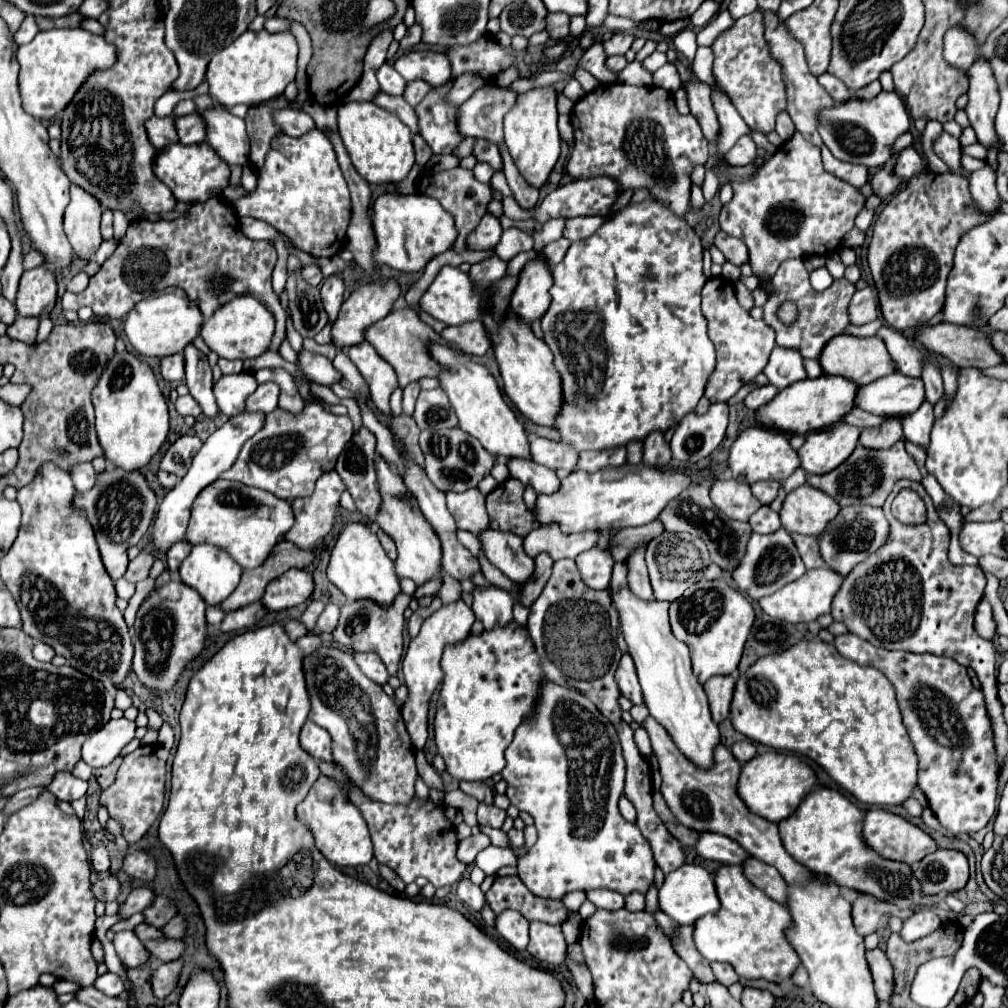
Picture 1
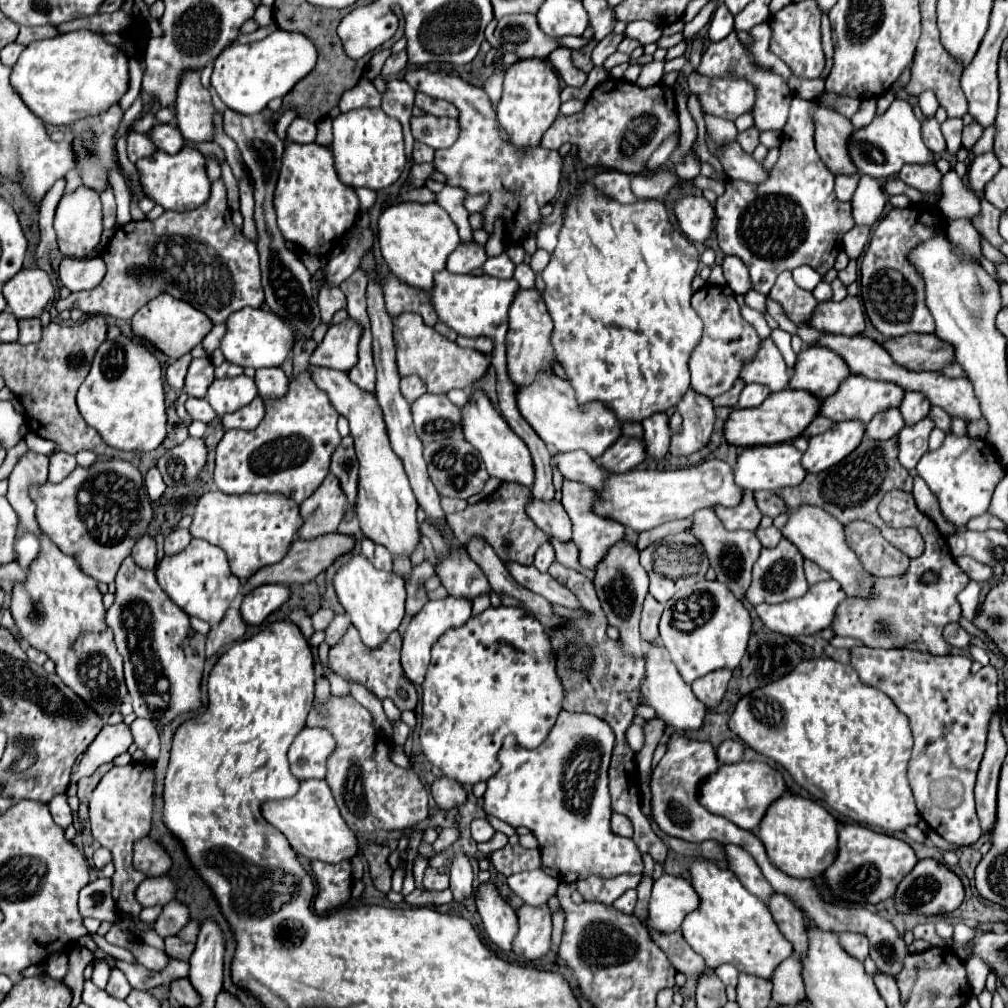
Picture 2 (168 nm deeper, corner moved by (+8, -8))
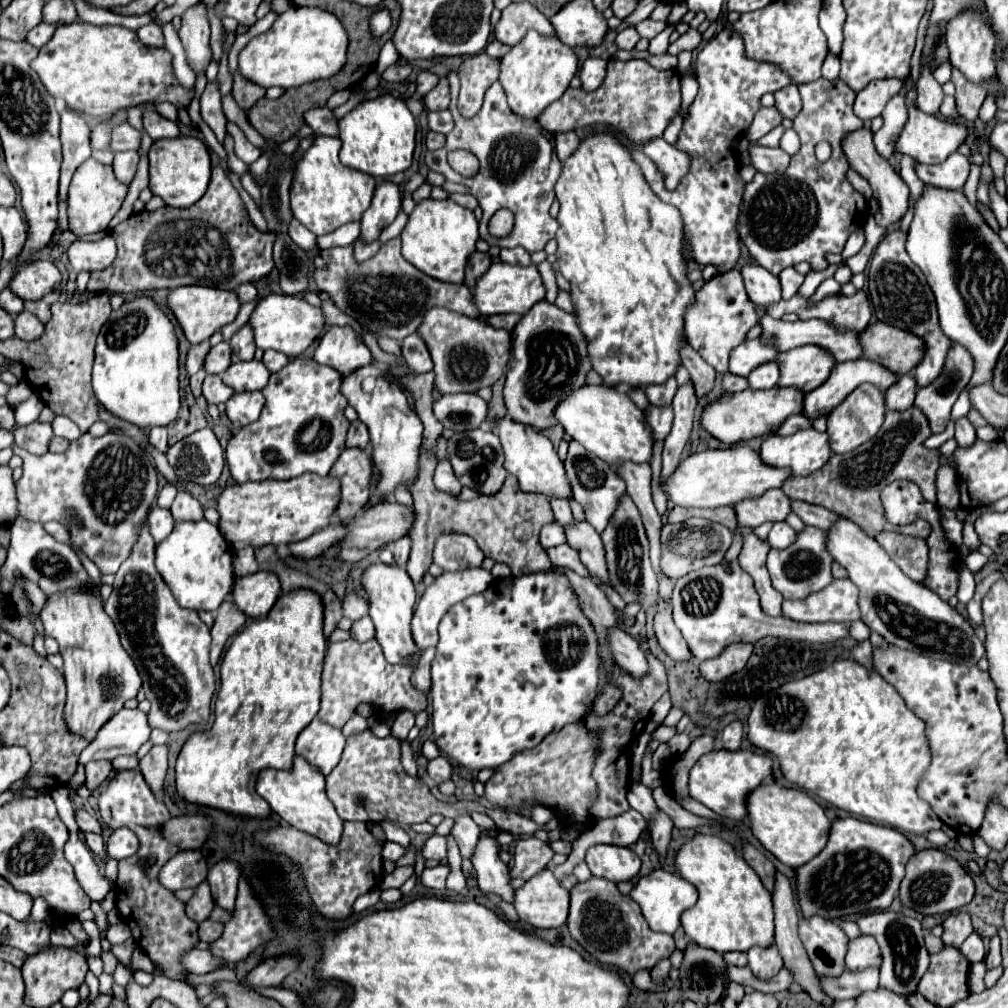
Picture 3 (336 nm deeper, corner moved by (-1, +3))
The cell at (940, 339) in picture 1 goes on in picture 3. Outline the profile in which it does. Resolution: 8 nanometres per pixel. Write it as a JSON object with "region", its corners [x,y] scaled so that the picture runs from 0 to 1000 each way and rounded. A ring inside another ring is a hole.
{"region":[[[877,319],[861,323],[853,337],[857,355],[873,359],[893,373],[907,367],[913,361],[913,355],[917,355],[917,341],[911,333]]]}

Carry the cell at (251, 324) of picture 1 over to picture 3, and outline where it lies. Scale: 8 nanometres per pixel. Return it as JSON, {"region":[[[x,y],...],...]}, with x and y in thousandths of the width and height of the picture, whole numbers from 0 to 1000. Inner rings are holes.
{"region":[[[266,292],[256,298],[246,321],[250,323],[252,339],[258,347],[270,345],[274,349],[282,349],[284,353],[292,355],[292,353],[298,353],[312,339],[312,335],[319,329],[321,312],[319,312],[319,308],[308,304],[302,296],[290,296],[290,294],[282,294],[282,292]]]}

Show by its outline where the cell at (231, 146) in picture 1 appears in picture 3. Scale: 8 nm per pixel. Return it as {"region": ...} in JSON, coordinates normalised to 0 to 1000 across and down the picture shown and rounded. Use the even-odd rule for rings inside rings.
{"region":[[[194,4],[188,10],[181,14],[181,28],[179,28],[179,40],[185,52],[185,60],[192,73],[202,73],[210,60],[208,50],[208,26],[206,18],[202,14],[202,6]]]}

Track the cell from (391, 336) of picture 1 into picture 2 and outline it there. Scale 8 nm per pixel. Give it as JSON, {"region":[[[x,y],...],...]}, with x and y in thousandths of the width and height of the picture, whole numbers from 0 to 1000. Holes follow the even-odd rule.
{"region":[[[400,311],[392,316],[392,344],[394,364],[398,372],[416,372],[424,380],[426,390],[443,390],[447,386],[463,386],[473,380],[487,364],[487,354],[473,346],[459,346],[451,338],[445,338],[430,324],[422,322],[418,313]]]}

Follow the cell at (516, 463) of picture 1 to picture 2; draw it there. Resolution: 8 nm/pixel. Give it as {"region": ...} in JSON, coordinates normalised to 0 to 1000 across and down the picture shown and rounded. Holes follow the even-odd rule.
{"region":[[[527,497],[523,501],[523,511],[531,517],[531,521],[541,527],[547,535],[557,539],[564,539],[566,533],[566,517],[557,499],[547,497],[547,501],[539,501],[539,497]]]}

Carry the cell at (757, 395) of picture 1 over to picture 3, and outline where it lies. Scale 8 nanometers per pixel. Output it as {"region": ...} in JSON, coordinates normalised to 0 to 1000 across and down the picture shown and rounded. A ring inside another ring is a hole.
{"region":[[[762,359],[762,361],[756,361],[750,367],[746,367],[742,373],[742,379],[744,379],[746,387],[762,387],[772,381],[772,375],[774,375],[772,361]]]}

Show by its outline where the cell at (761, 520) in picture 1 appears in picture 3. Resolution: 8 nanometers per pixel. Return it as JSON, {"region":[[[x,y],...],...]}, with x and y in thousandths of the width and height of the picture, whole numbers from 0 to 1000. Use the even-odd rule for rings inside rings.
{"region":[[[770,518],[762,530],[762,540],[766,544],[780,544],[788,538],[790,528],[780,518]]]}

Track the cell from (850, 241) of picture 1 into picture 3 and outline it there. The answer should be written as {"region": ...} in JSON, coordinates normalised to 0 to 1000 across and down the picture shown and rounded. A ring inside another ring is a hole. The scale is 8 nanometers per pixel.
{"region":[[[853,127],[853,129],[847,129],[845,133],[839,133],[835,137],[835,149],[837,149],[837,155],[841,157],[841,163],[845,169],[849,169],[855,177],[859,177],[865,185],[865,192],[867,196],[871,198],[871,210],[867,212],[867,218],[871,224],[883,224],[887,220],[891,220],[899,206],[901,206],[901,185],[895,181],[895,177],[887,171],[887,167],[871,155],[869,147],[867,147],[867,141],[865,141],[865,131],[859,129],[859,127]]]}

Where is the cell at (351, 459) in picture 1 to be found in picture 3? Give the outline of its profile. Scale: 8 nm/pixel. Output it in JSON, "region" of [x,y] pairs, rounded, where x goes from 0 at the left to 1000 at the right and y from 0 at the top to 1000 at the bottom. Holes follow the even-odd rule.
{"region":[[[351,417],[345,425],[345,433],[343,433],[343,444],[359,444],[365,446],[365,425]]]}

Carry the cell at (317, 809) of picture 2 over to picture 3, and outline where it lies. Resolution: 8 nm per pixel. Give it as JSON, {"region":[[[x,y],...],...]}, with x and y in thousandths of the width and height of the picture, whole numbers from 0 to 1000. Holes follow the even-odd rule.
{"region":[[[294,750],[290,768],[280,766],[280,764],[258,766],[254,784],[268,798],[268,802],[294,823],[313,829],[319,835],[325,835],[327,839],[333,839],[337,835],[341,813],[333,808],[333,802],[329,800],[329,796],[323,788],[323,770],[317,768],[317,764],[310,764],[310,760],[306,760],[306,756],[302,756],[302,752]]]}

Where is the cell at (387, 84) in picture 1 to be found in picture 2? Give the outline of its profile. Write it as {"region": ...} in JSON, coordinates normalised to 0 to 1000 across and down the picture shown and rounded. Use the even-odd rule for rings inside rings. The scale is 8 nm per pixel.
{"region":[[[390,78],[390,80],[384,82],[384,90],[380,94],[378,108],[386,116],[392,116],[392,118],[396,118],[400,122],[402,152],[405,158],[408,158],[408,151],[412,141],[407,128],[410,100],[412,100],[412,88],[404,80]]]}

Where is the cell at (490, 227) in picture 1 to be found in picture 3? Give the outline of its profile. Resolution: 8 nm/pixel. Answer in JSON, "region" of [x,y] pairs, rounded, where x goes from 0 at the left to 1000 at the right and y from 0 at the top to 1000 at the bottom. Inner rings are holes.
{"region":[[[470,248],[466,254],[464,254],[464,264],[462,264],[462,282],[468,284],[468,280],[478,274],[486,264],[486,252],[484,250],[474,250]]]}

